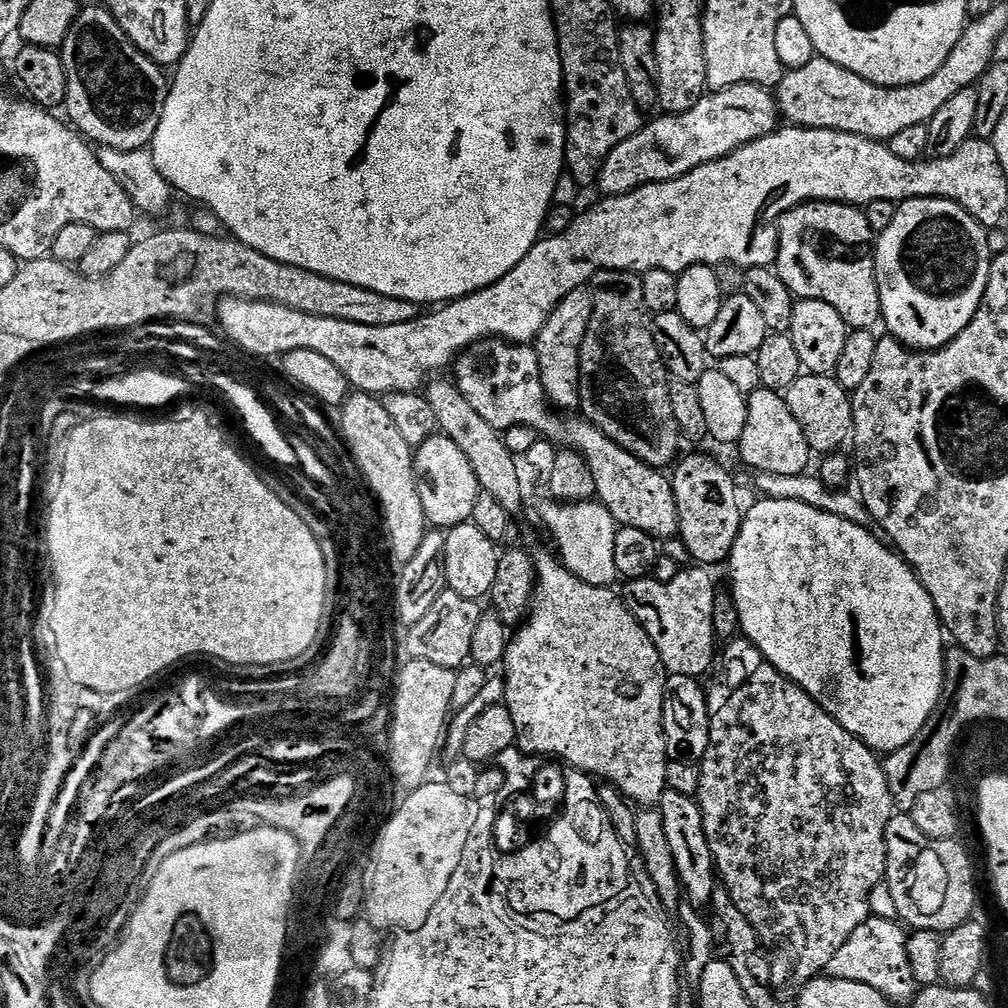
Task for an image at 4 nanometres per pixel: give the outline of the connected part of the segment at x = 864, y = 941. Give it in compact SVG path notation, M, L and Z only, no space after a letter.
M869 915L868 920L862 922L862 926L858 926L858 930L850 934L850 938L846 938L838 954L830 958L827 975L839 980L862 982L893 1002L899 1001L898 999L904 1002L911 1001L918 991L918 985L914 978L914 970L910 968L910 958L906 956L907 941L905 929L896 920L883 920Z

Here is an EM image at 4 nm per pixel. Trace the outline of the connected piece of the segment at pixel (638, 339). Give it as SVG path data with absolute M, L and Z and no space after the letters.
M601 270L592 275L590 291L592 293L592 313L590 314L590 322L586 330L586 338L582 338L582 346L580 347L579 411L582 413L584 419L589 420L598 430L602 430L602 434L606 438L618 442L618 446L622 446L622 450L634 454L634 458L646 462L651 468L667 469L667 464L669 466L675 465L678 457L681 455L680 444L682 445L682 437L678 430L678 422L674 422L674 410L670 407L670 377L668 375L668 368L664 364L662 354L654 342L654 334L652 333L654 316L653 313L648 311L646 298L642 298L642 282L640 281L640 276L634 272L606 272Z

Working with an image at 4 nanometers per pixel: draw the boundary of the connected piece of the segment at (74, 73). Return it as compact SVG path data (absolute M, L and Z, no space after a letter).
M97 6L97 8L81 7L74 26L70 26L70 34L66 34L66 38L64 39L62 55L64 57L64 68L68 72L66 113L68 112L69 117L67 116L67 119L70 121L71 127L75 128L85 140L100 148L113 148L114 150L148 148L152 143L154 134L158 130L158 122L162 122L162 110L166 106L166 98L168 97L170 80L167 75L164 77L165 69L161 65L154 63L146 54L142 54L142 50L138 50L138 46L134 46L134 42L130 42L126 30L122 30L122 26L118 26L114 14L103 6Z

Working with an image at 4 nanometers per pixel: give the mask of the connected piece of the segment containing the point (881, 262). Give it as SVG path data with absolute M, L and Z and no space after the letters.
M934 198L903 201L897 207L894 220L890 223L890 226L884 232L879 233L874 244L876 281L880 291L880 314L883 327L888 327L885 328L887 335L893 336L895 340L902 341L907 348L918 352L932 352L936 348L944 348L954 338L958 338L958 334L962 334L962 330L966 330L966 326L970 326L970 322L986 294L986 282L990 278L990 266L994 259L994 251L992 252L991 246L988 245L988 236L990 236L989 229L979 224L960 204L955 204L949 200L935 200Z

